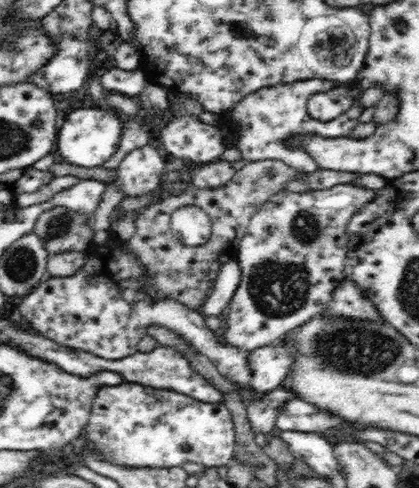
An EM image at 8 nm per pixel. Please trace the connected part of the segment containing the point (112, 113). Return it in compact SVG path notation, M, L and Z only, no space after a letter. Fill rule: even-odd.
M95 106L80 108L68 114L64 122L60 122L54 153L62 162L94 168L104 164L118 150L120 137L121 119L117 111L110 107L106 107L106 110Z

